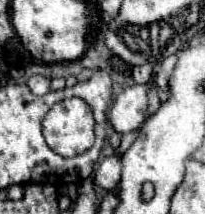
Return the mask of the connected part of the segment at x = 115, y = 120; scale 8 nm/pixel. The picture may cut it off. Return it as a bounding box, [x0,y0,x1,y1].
[110,83,152,133]

